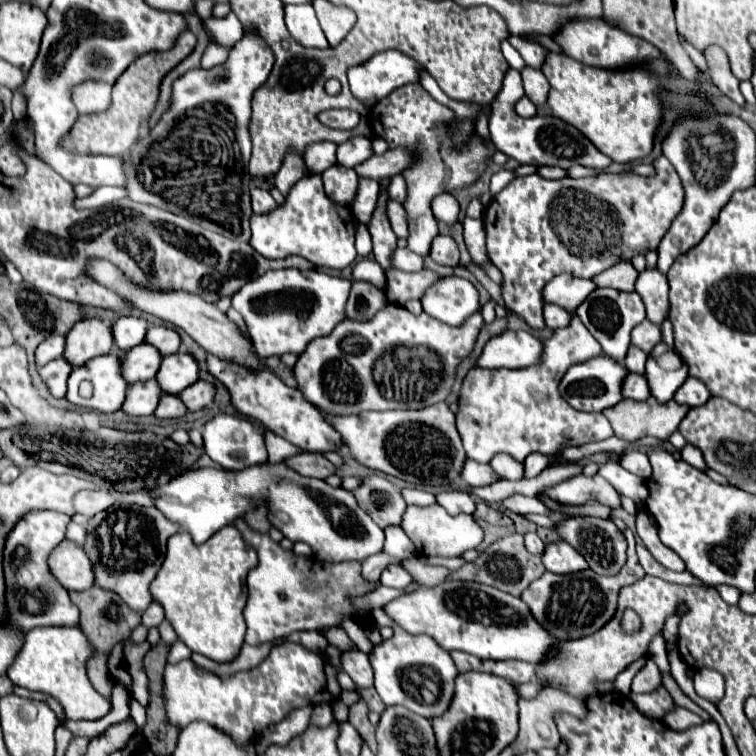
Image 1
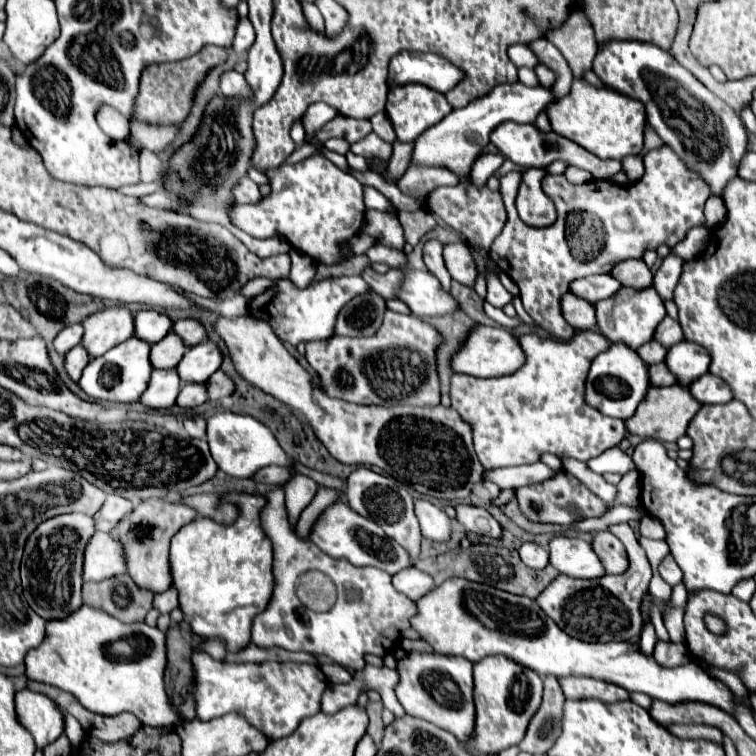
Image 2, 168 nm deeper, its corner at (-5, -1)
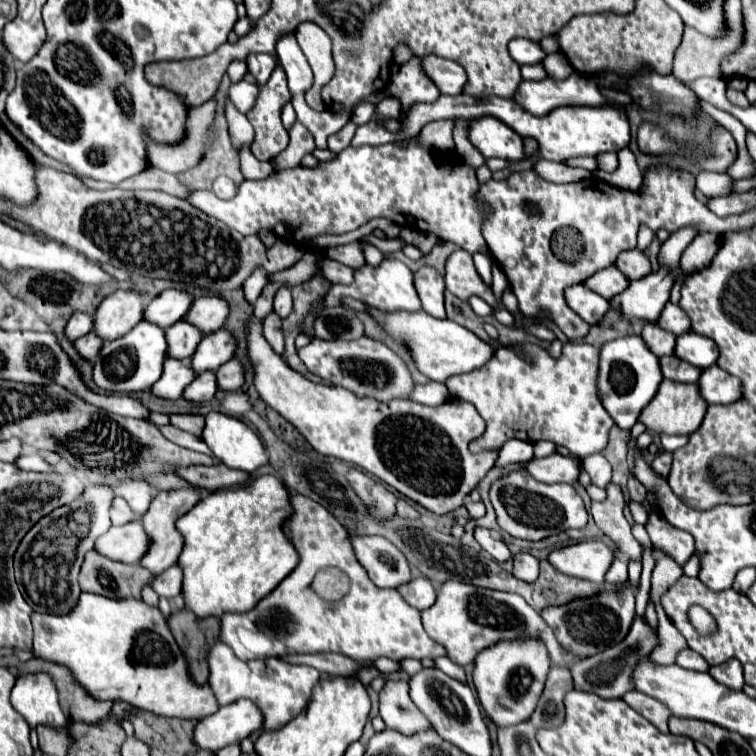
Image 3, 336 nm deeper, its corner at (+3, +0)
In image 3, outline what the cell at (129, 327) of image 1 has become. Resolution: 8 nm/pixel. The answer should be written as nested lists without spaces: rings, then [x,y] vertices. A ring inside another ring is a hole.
[[[164,290],[144,308],[144,320],[150,324],[160,324],[160,328],[168,328],[174,322],[182,320],[192,304],[192,296],[178,290]]]

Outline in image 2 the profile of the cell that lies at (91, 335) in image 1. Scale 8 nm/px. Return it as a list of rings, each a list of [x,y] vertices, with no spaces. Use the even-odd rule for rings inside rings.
[[[106,307],[90,315],[84,323],[82,345],[90,351],[90,355],[100,357],[108,349],[126,341],[134,335],[134,315],[126,307]]]

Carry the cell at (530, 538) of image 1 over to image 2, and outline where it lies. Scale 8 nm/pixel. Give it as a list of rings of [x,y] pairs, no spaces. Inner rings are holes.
[[[524,543],[520,547],[520,559],[524,561],[524,565],[528,565],[530,569],[544,569],[548,565],[548,551],[540,545],[534,543]]]

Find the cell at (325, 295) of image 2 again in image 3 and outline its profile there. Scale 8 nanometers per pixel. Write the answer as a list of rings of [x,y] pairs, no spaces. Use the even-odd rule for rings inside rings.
[[[384,258],[382,264],[378,268],[370,268],[368,264],[362,266],[360,270],[356,270],[354,282],[344,286],[344,284],[332,284],[328,288],[328,292],[318,300],[318,304],[312,306],[312,310],[300,320],[300,332],[312,336],[314,334],[314,322],[320,314],[320,310],[328,308],[328,306],[342,306],[342,298],[358,298],[362,302],[366,302],[368,306],[374,306],[382,312],[398,312],[398,310],[406,310],[406,312],[418,312],[422,308],[420,300],[418,300],[418,292],[414,288],[414,274],[412,270],[396,260],[396,258]]]

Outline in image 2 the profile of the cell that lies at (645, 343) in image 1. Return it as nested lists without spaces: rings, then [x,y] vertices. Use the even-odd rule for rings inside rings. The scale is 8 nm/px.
[[[666,315],[666,317],[662,319],[662,323],[658,325],[658,329],[656,329],[656,333],[654,333],[654,339],[656,339],[656,341],[662,341],[662,345],[666,345],[666,347],[672,347],[672,345],[676,345],[678,341],[682,341],[682,339],[684,339],[684,331],[682,331],[682,327],[680,327],[680,321]]]

